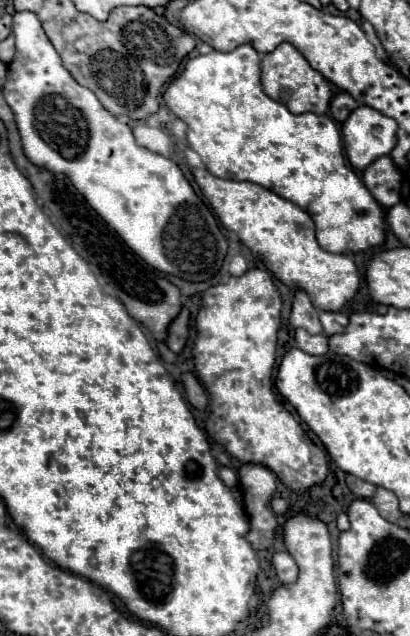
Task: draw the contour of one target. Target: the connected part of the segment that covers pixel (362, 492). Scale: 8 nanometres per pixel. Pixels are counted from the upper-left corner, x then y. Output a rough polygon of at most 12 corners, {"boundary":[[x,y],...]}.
{"boundary":[[347,476],[347,486],[357,498],[371,498],[375,486]]}

